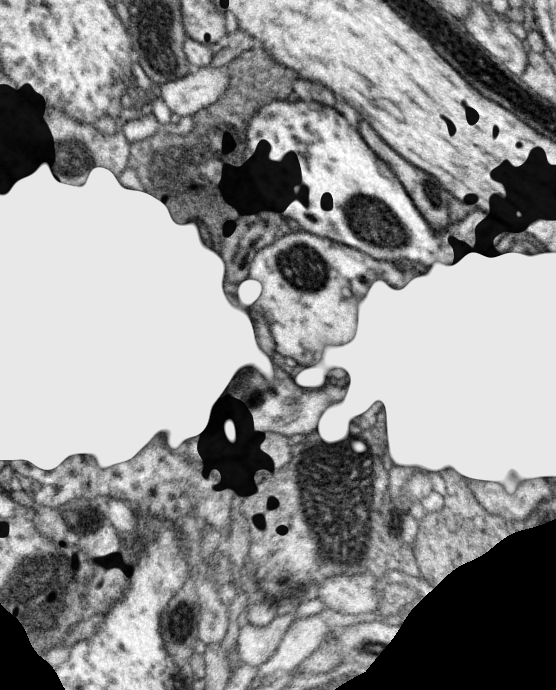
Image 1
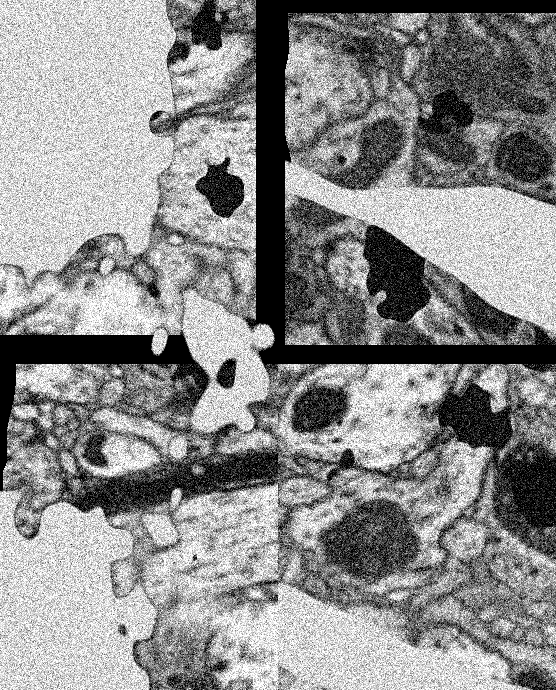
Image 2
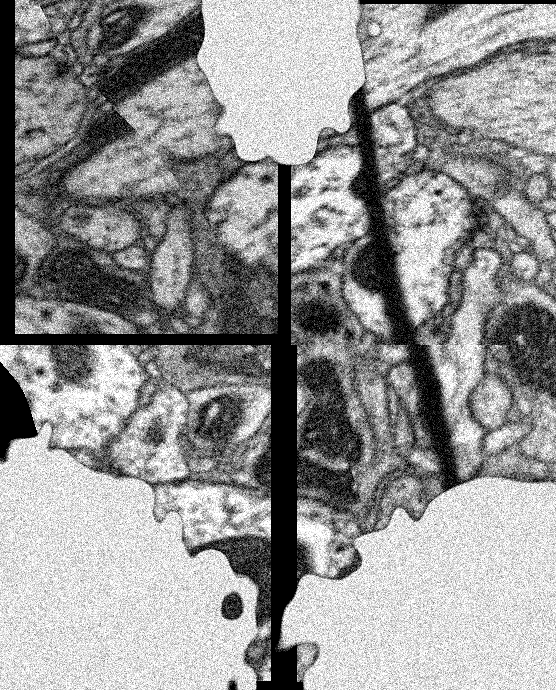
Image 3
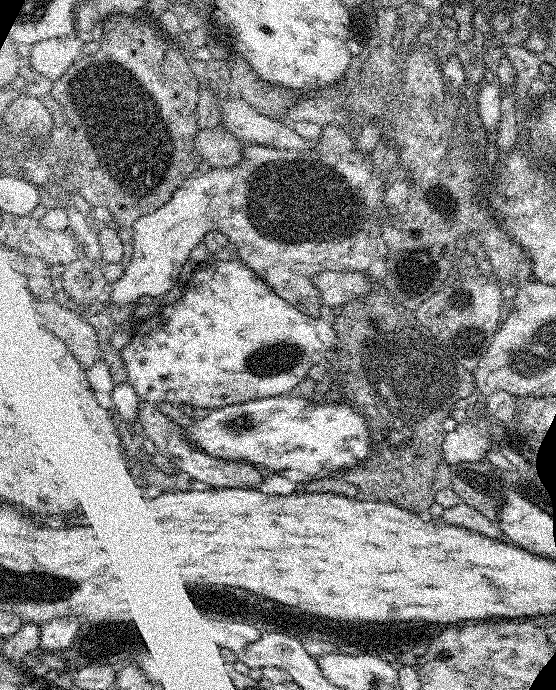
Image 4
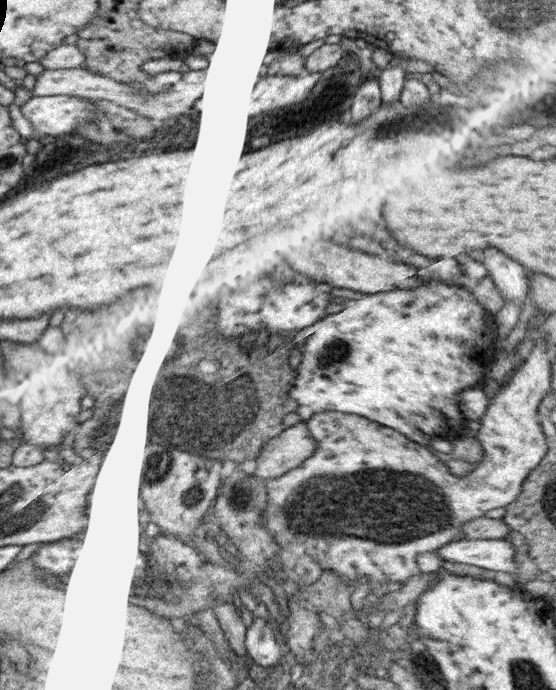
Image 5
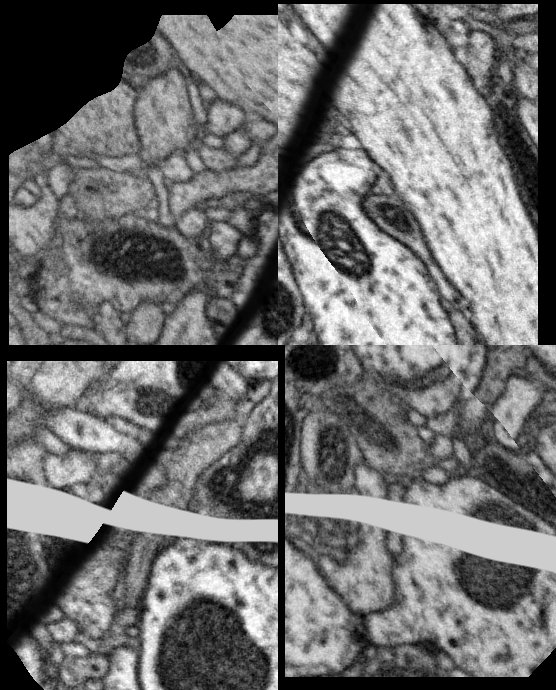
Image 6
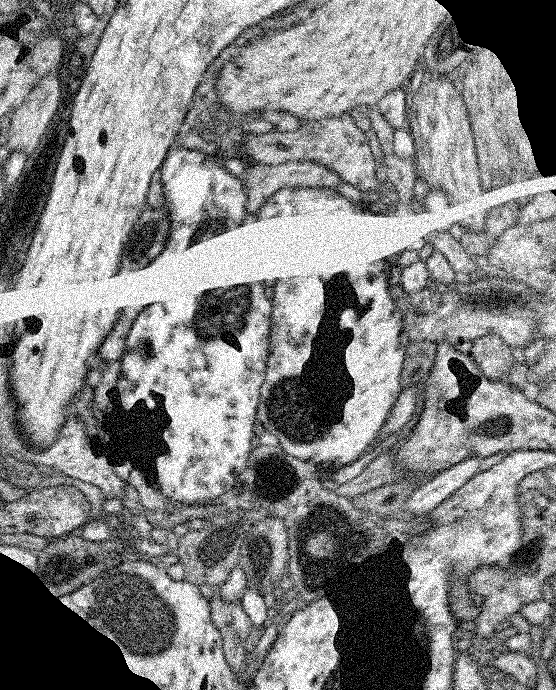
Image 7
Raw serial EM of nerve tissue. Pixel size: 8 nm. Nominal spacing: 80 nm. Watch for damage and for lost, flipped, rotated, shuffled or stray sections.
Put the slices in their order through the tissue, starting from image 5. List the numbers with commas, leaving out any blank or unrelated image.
5, 4, 2, 1, 3, 6, 7

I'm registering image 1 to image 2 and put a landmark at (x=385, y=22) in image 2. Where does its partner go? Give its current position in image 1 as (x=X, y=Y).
(x=155, y=84)

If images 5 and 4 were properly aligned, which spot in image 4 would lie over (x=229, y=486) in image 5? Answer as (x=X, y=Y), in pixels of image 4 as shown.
(x=421, y=284)

